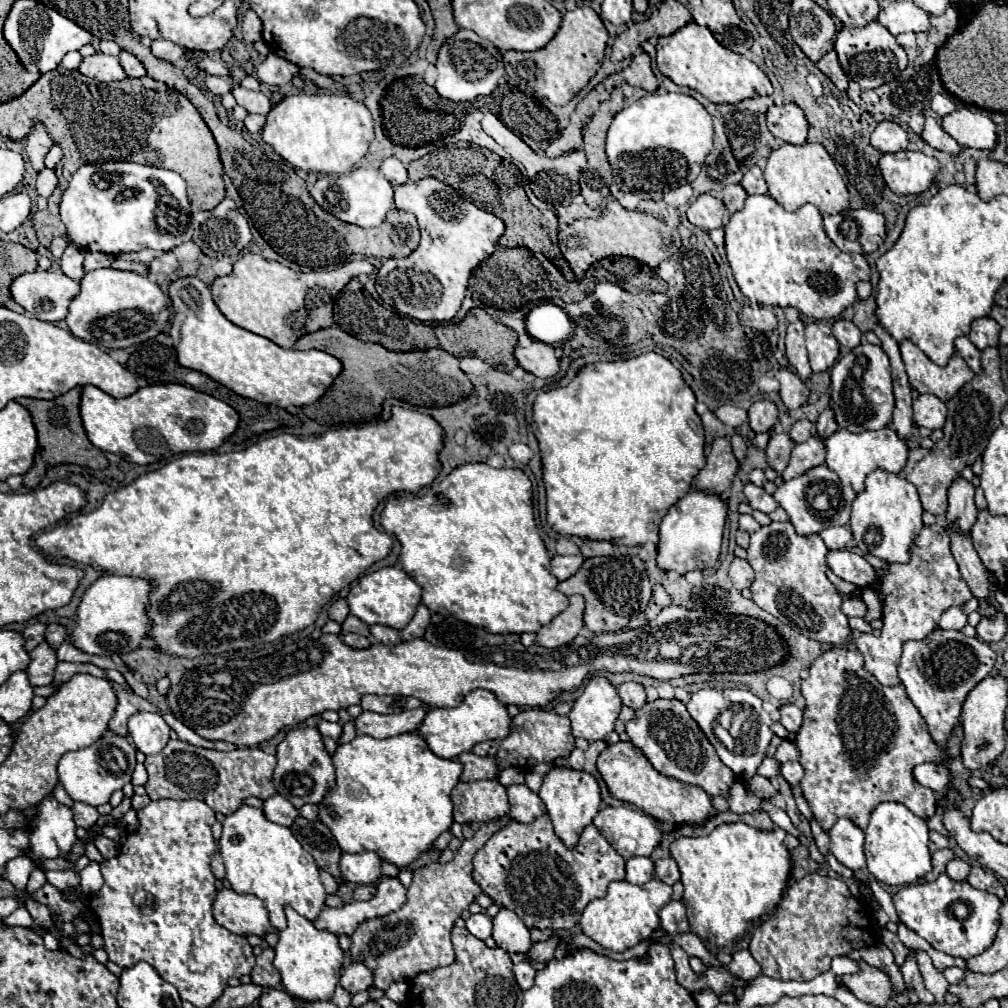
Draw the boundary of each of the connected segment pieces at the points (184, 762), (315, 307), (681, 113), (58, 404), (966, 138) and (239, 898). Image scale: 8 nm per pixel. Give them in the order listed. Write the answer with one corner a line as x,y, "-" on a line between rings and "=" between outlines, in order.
170,740
162,752
146,756
144,760
148,782
144,784
150,800
174,798
174,800
204,800
214,812
224,816
236,812
244,798
254,796
260,800
276,794
272,784
272,772
276,768
276,756
262,752
260,748
236,748
230,752
218,752
198,748
182,740
=
244,254
234,262
232,274
216,278
210,290
216,306
230,322
264,336
282,348
292,348
300,336
334,326
332,306
336,294
354,276
370,274
372,270
374,266
368,260
352,260
336,270
296,272
280,262
266,260
260,254
=
646,94
638,102
620,110
610,128
606,138
606,154
610,166
614,170
614,182
624,192
634,192
644,200
662,200
662,196
682,184
694,182
704,166
704,158
712,150
714,144
714,130
712,118
706,108
686,94
=
76,386
72,388
68,394
62,394
54,400
34,400
34,398
20,398
20,404
24,408
30,410
34,426
38,430
38,452
36,452
36,460
34,466
24,474
24,486
26,488
36,488
40,484
40,480
44,478
46,470
54,464
78,464
78,466
86,466
86,468
106,468
108,466
108,458
104,456
104,452
88,440
84,426
82,426
82,418
80,418
80,394
82,388
=
964,106
960,110
954,110
952,114
942,118
942,128
964,148
996,148
996,124
990,120
988,112
980,108
=
232,888
216,890
212,914
218,924
234,934
264,936
274,930
264,904
252,894
238,894

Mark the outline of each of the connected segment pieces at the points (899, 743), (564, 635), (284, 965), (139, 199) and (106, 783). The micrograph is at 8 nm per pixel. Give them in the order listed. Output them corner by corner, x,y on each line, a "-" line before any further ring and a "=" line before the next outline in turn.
834,646
818,656
810,666
810,676
802,680
802,696
806,706
802,728
796,734
796,746
800,750
798,762
804,766
806,774
798,786
824,832
830,832
832,824
840,818
848,818
860,830
866,830
870,812
882,802
900,802
920,818
930,818
936,812
936,794
914,780
912,768
922,762
940,762
958,756
962,740
960,724
954,728
950,742
944,748
938,748
928,734
924,718
916,708
912,708
904,686
882,686
864,670
860,652
844,646
=
574,594
568,598
568,608
560,612
548,626
536,632
536,644
544,648
558,648
570,644
578,632
584,628
582,612
584,612
584,598
=
290,906
286,908
286,920
288,926
282,932
278,932
280,940
274,946
276,958
272,962
282,978
282,986
286,994
304,1002
330,1000
340,980
340,970
344,960
344,952
338,946
338,936
326,930
316,930
308,918
300,916
=
136,162
82,166
64,190
60,216
68,228
68,236
78,248
114,256
140,252
144,248
166,252
192,238
192,234
188,234
190,202
182,176
172,170
=
106,732
100,740
96,740
92,746
66,752
58,762
58,778
68,796
74,802
84,802
90,806
106,804
112,796
112,792
122,790
124,784
130,782
134,766
136,766
136,748
122,736
116,736
112,732

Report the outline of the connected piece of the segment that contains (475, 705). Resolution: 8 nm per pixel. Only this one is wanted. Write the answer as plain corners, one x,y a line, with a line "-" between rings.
472,690
456,708
430,708
424,722
416,728
416,734
422,736
428,748
440,758
458,758
462,752
472,750
474,744
482,740
502,740
510,732
512,718
506,712
506,706
488,690

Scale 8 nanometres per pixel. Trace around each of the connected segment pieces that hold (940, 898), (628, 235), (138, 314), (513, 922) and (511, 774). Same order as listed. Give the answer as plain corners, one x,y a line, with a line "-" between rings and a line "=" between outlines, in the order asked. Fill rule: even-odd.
940,874
934,882
904,886
900,892
896,892
894,904
906,928
928,940
936,950
968,960
992,946
1000,924
998,908
1002,902
990,892
972,888
968,882
954,882
946,874
-
956,904
962,904
968,914
958,918
954,914
=
610,200
606,204
600,218
576,220
574,224
560,228
558,242
576,278
582,278
594,262
608,258
608,256
628,256
650,268
656,268
662,260
668,260
670,256
678,254
682,246
678,230
670,228
664,220
658,220
644,212
626,210
616,200
=
100,268
86,272
80,282
80,294
72,300
66,316
68,328
74,336
92,342
100,348
128,348
158,336
170,320
170,298
148,276
=
500,908
498,916
494,918
492,938
496,940
496,946
500,946
502,950
506,950
508,954
512,954
512,952
526,954
530,950
530,946
532,946
530,930
508,908
=
506,768
506,770
500,774
498,782
500,782
504,788
508,788
508,786
512,786
512,784
522,784
522,782
524,782
524,774
522,774
518,768

